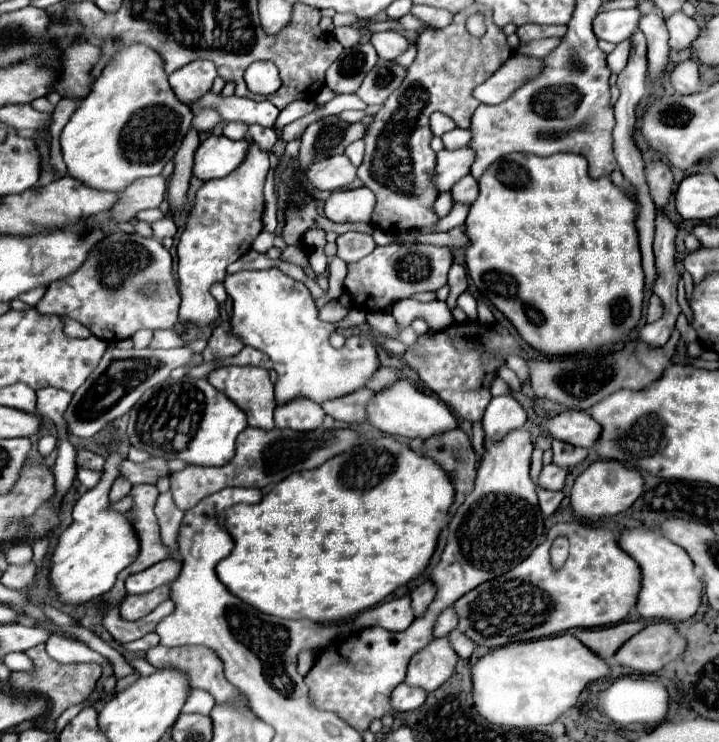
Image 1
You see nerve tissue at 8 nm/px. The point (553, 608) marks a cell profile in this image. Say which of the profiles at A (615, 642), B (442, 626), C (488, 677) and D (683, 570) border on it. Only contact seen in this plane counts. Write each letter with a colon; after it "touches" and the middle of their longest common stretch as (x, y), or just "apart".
A: touches (597, 627)
B: touches (456, 616)
C: touches (500, 646)
D: touches (636, 564)

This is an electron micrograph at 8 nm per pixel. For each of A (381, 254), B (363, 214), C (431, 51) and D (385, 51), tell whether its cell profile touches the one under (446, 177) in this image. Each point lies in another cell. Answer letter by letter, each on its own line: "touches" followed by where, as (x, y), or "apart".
A: apart
B: apart
C: touches (433, 174)
D: apart

